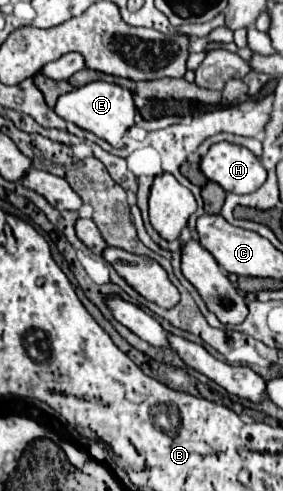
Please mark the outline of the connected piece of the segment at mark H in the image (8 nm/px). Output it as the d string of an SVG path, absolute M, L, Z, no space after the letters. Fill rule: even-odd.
M228 142L212 144L200 160L200 170L208 180L234 194L250 194L266 180L260 160L250 150Z

